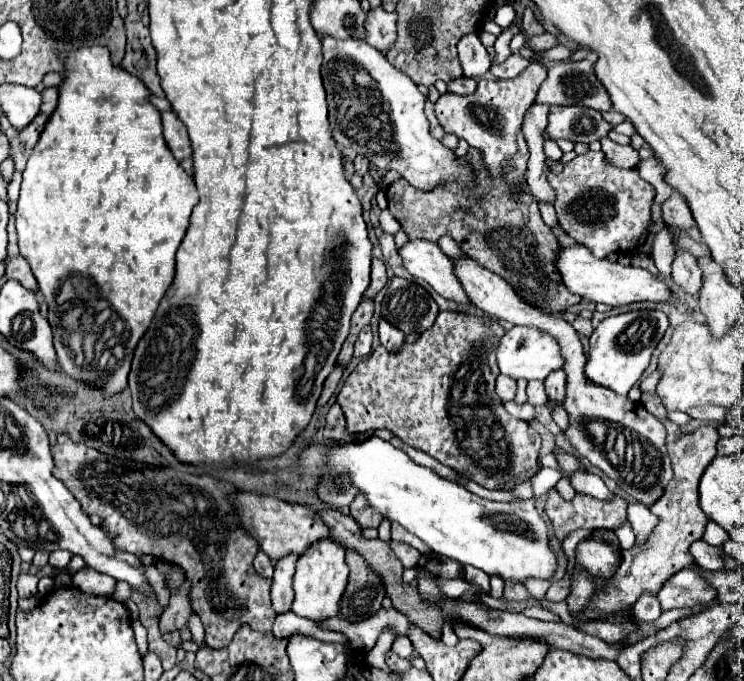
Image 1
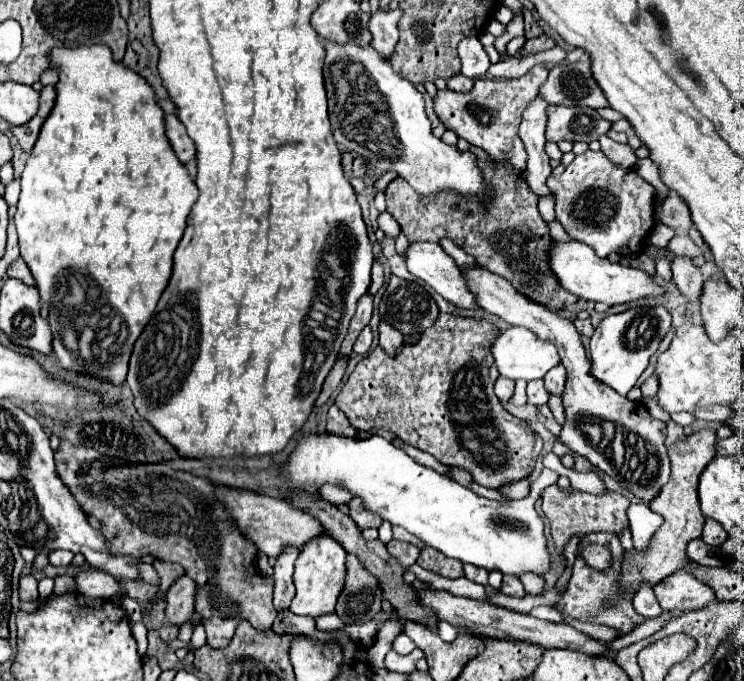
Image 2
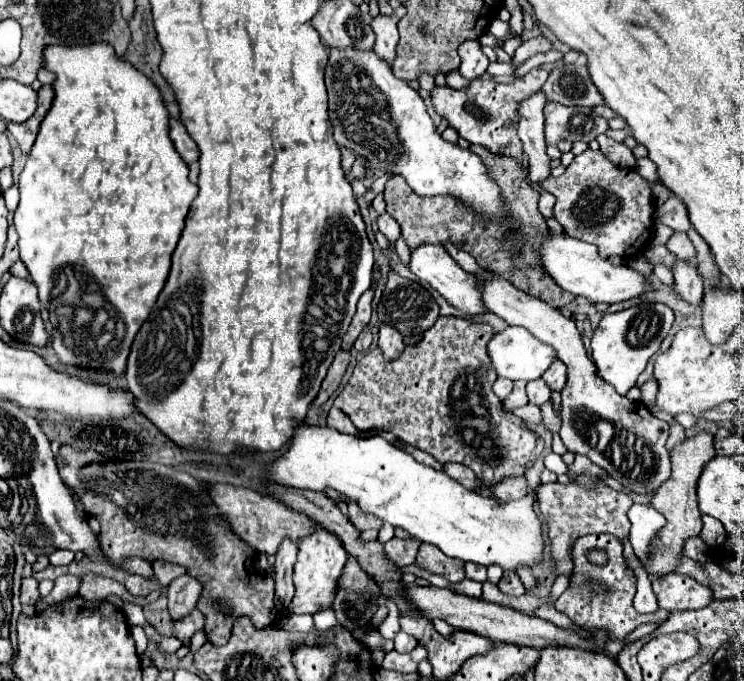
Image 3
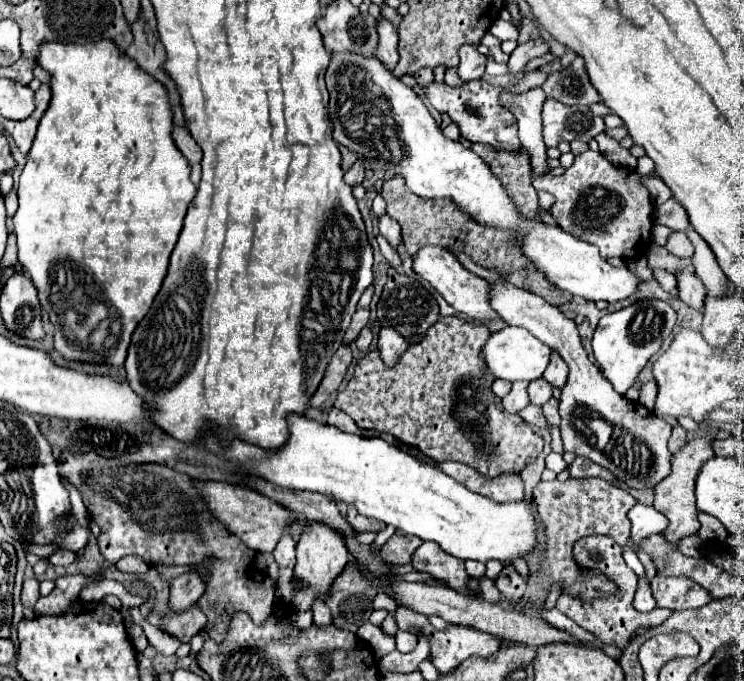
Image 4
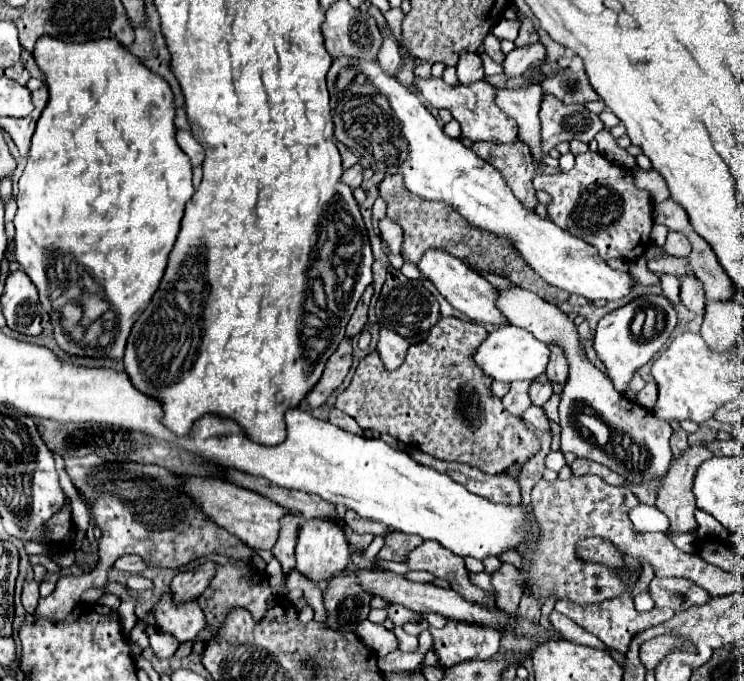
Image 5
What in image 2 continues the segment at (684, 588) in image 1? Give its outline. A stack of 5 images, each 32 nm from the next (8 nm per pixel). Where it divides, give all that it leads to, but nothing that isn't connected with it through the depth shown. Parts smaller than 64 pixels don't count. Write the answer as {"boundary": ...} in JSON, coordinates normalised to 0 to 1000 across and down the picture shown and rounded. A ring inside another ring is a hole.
{"boundary":[[[922,837],[906,840],[906,846],[890,852],[890,858],[879,863],[879,872],[890,896],[914,896],[914,899],[941,896],[952,884],[962,881],[960,866]]]}

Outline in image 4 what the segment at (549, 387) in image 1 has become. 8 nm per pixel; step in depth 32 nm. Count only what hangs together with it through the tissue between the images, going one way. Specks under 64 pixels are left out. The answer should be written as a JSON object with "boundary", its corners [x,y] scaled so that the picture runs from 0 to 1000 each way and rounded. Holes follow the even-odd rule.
{"boundary":[[[745,517],[742,529],[739,529],[739,537],[734,540],[734,546],[731,546],[728,555],[731,555],[737,564],[742,564],[745,570],[755,570],[755,567],[761,564],[761,552],[763,552],[763,537],[761,537],[758,529],[753,526],[753,520]]]}

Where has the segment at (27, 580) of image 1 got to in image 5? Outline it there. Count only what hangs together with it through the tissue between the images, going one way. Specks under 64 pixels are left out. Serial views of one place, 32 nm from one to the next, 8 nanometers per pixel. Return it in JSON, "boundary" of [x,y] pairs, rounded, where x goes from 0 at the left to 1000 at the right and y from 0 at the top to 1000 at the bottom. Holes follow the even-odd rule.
{"boundary":[[[38,852],[32,858],[32,866],[30,866],[30,887],[35,893],[35,899],[46,899],[48,896],[48,887],[51,887],[51,858],[46,852]]]}

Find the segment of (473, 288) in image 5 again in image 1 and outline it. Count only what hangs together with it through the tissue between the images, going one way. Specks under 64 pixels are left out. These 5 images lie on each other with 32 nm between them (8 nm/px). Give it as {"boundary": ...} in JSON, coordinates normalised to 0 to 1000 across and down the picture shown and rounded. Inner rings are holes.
{"boundary":[[[548,352],[535,373],[543,382],[543,394],[556,408],[573,411],[591,435],[613,443],[629,443],[621,417],[610,405],[608,382],[589,364],[586,355]]]}

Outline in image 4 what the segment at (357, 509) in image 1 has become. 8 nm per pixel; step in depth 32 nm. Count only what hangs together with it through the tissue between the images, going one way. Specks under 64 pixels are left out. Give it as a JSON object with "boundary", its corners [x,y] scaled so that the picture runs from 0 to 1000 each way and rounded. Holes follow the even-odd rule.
{"boundary":[[[468,746],[468,755],[465,755],[465,764],[473,769],[473,775],[478,781],[495,781],[495,778],[503,778],[503,781],[511,781],[513,778],[513,769],[508,764],[500,764],[495,758],[484,758],[478,752],[478,746]]]}

